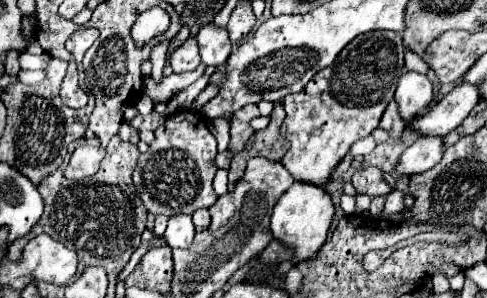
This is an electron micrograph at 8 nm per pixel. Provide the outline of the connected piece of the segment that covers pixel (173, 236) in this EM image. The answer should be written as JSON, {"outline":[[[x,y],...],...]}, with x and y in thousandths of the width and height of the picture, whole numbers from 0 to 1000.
{"outline":[[[380,718],[351,725],[347,752],[343,752],[343,772],[335,785],[335,799],[339,799],[339,812],[343,812],[343,826],[351,839],[359,839],[359,832],[388,832],[392,812],[396,812],[396,792],[400,792],[396,745]]]}

